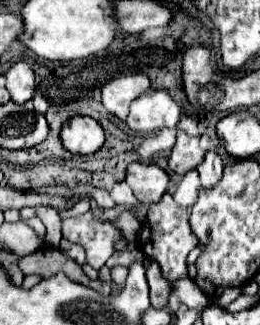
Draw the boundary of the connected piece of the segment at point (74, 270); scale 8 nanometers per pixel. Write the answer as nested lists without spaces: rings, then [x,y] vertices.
[[[41,248],[39,252],[35,254],[29,254],[29,256],[23,256],[21,262],[19,262],[23,274],[39,274],[43,278],[51,278],[53,274],[57,272],[65,272],[73,282],[79,282],[83,286],[89,286],[93,288],[95,292],[99,292],[101,296],[109,296],[111,294],[111,288],[109,284],[101,282],[101,280],[91,280],[83,268],[73,262],[71,258],[67,258],[63,252],[59,250],[51,250],[51,248]]]

